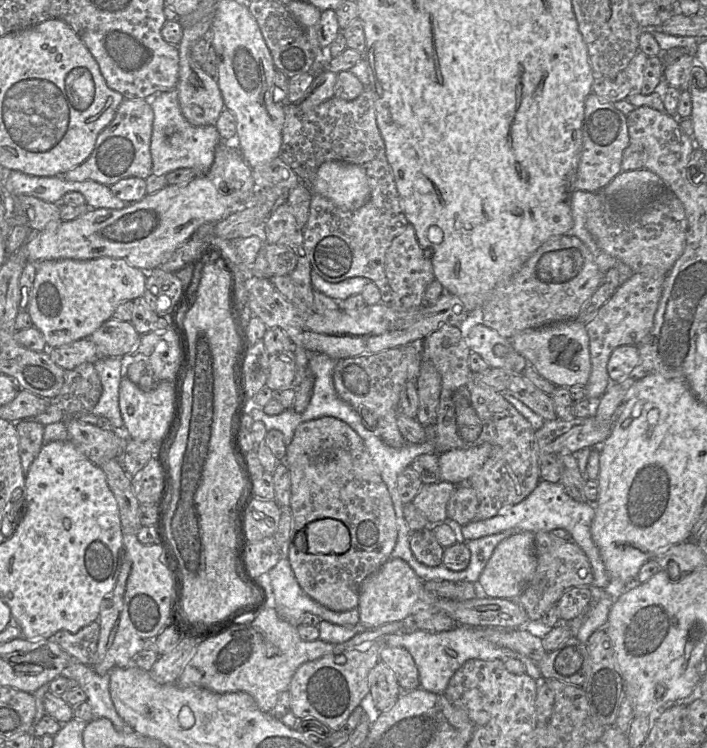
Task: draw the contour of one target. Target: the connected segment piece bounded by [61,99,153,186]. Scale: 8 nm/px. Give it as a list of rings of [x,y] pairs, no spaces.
[[[123,99],[111,122],[98,133],[88,158],[61,177],[78,182],[93,180],[108,186],[127,177],[145,179],[153,174],[150,155],[152,123],[153,112],[145,99]]]

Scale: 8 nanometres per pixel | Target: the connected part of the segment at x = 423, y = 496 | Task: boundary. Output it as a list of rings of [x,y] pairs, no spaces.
[[[446,481],[423,484],[411,503],[422,512],[428,523],[443,523],[448,518],[447,503],[455,487]]]

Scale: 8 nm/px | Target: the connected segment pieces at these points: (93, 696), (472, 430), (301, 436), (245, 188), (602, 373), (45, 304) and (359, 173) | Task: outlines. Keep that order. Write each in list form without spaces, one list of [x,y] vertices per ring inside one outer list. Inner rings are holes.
[[[72,662],[61,673],[77,682],[92,708],[93,719],[107,718],[121,732],[135,732],[117,713],[109,691],[109,674],[99,675],[94,669],[80,662]]]
[[[443,325],[420,342],[422,360],[429,361],[441,376],[441,392],[435,422],[435,453],[442,454],[453,449],[468,449],[489,443],[492,453],[484,465],[468,480],[479,501],[474,520],[485,520],[494,517],[502,510],[524,500],[540,482],[540,457],[535,442],[535,430],[528,420],[510,404],[502,395],[475,381],[470,370],[468,357],[471,353],[464,339],[465,328]]]
[[[324,416],[317,419],[309,420],[300,423],[294,431],[291,441],[286,446],[286,453],[284,462],[289,470],[290,474],[290,503],[289,509],[291,512],[291,530],[289,536],[288,556],[287,560],[293,571],[293,574],[303,590],[313,601],[322,605],[333,612],[346,612],[348,610],[356,608],[358,600],[358,589],[361,582],[370,574],[375,572],[382,564],[384,564],[391,555],[391,552],[395,546],[397,540],[397,523],[396,516],[393,508],[393,504],[390,495],[384,485],[379,471],[376,468],[371,456],[369,455],[366,447],[364,446],[361,438],[343,421]],[[322,518],[332,518],[342,522],[347,528],[350,536],[349,548],[346,552],[340,555],[319,555],[307,553],[307,538],[305,528],[308,523]]]
[[[237,131],[234,139],[218,143],[208,177],[220,193],[236,192],[239,206],[247,202],[252,195],[255,188],[252,168],[238,148]]]
[[[641,272],[634,273],[616,289],[594,318],[585,324],[589,336],[591,361],[591,373],[587,384],[584,386],[587,399],[597,402],[608,389],[610,379],[607,364],[611,353],[622,345],[637,346],[651,331],[665,276],[650,276]]]
[[[100,257],[90,260],[58,259],[36,264],[27,312],[34,327],[43,335],[46,348],[88,338],[106,320],[112,318],[122,302],[142,298],[147,272],[124,259]]]
[[[342,161],[321,164],[313,179],[312,191],[344,210],[359,209],[370,196],[365,170]]]

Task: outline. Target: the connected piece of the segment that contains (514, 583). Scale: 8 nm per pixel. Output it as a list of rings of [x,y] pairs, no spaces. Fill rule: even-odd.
[[[519,531],[501,541],[494,549],[477,582],[480,594],[490,598],[516,600],[534,576],[536,567],[535,534]]]

